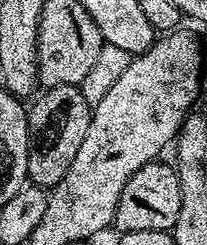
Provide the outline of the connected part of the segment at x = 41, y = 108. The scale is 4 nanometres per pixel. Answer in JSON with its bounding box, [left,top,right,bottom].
[27,85,92,189]

